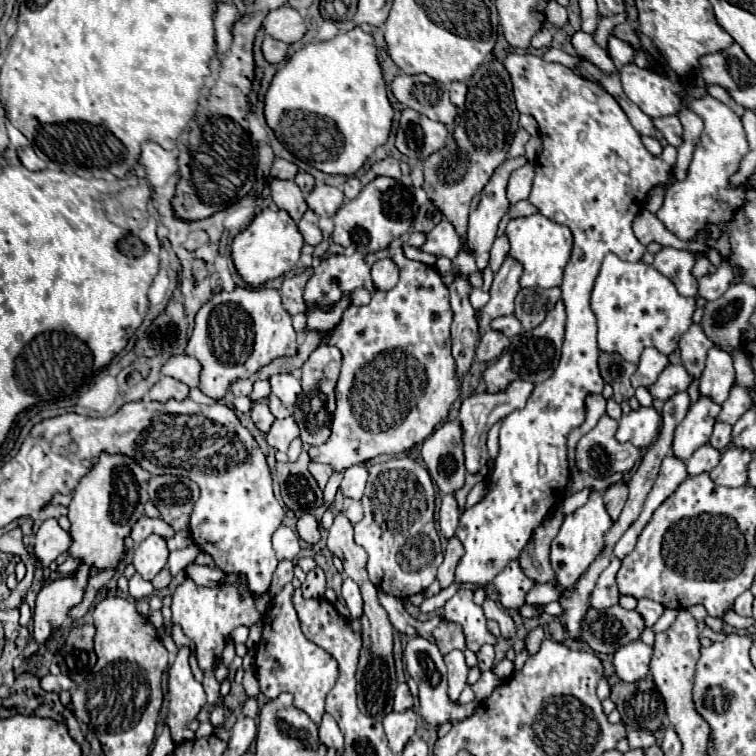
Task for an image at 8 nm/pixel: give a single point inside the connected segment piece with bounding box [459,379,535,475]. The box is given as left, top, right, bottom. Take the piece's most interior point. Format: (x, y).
(479, 413)

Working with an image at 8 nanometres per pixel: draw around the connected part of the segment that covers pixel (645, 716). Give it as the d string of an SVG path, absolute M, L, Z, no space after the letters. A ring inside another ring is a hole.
M651 677L637 683L619 681L611 689L611 699L627 729L661 729L665 721L665 703Z

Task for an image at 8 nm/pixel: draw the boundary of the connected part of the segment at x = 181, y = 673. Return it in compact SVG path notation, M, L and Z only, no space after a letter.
M181 647L175 663L169 667L167 725L175 743L191 741L195 737L195 733L189 731L189 723L197 717L205 703L203 685L195 681L189 667L189 649Z

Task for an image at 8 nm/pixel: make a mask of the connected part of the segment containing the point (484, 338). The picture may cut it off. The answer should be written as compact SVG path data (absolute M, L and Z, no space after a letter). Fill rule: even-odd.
M489 329L481 335L481 341L477 345L477 359L479 361L495 361L499 359L499 355L509 347L509 339L501 333L501 331L495 331L495 329Z

